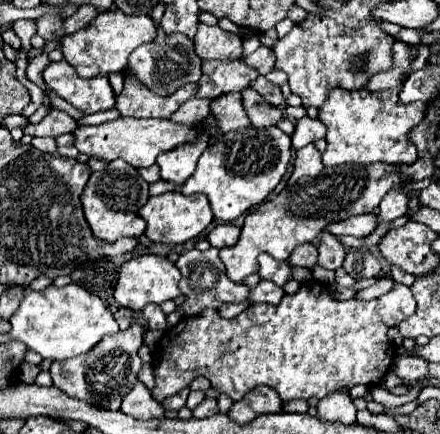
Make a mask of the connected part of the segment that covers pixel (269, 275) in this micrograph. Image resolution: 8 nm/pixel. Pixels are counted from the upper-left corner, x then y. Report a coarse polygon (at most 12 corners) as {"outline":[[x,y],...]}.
{"outline":[[258,256],[258,274],[284,286],[292,278],[288,260]]}

